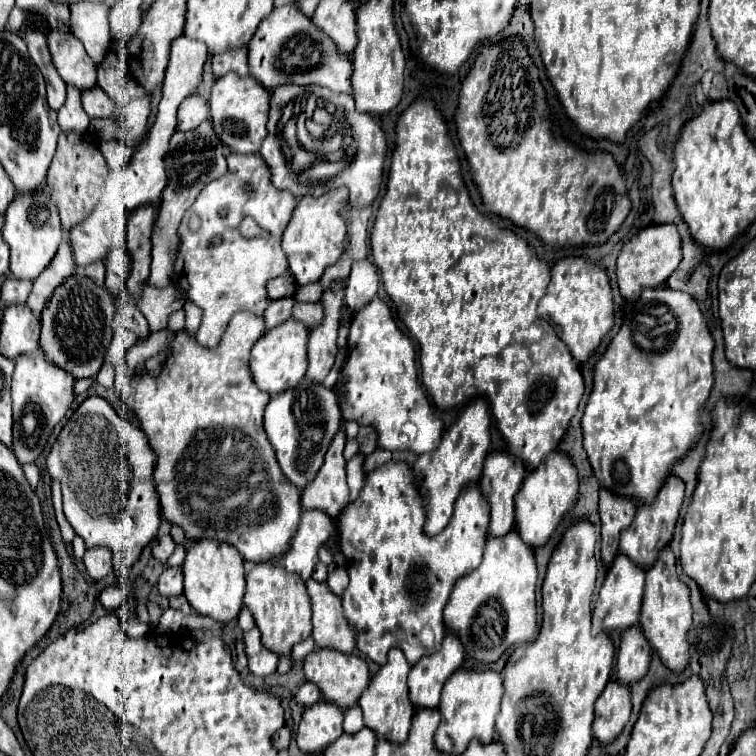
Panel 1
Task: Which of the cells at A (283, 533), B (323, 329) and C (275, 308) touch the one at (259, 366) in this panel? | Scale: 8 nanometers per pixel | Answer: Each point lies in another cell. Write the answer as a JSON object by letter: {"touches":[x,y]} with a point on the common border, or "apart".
{"A":{"touches":[250,370]},"B":{"touches":[307,354]},"C":{"touches":[277,325]}}

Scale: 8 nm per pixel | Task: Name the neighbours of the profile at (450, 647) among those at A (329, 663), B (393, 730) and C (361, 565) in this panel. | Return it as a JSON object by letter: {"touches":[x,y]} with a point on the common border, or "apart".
{"A":"apart","B":{"touches":[408,688]},"C":{"touches":[441,641]}}

